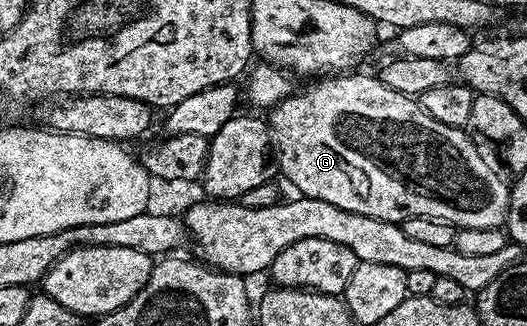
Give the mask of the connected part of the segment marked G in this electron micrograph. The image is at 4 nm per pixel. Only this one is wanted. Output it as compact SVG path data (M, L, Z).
M343 73L338 77L323 77L308 89L304 95L292 93L274 107L270 108L269 130L277 148L277 167L283 170L283 175L296 187L300 196L317 201L329 201L329 205L337 205L337 209L349 209L349 213L361 213L369 217L377 217L381 221L402 224L413 217L437 219L450 223L462 229L493 229L502 228L507 221L507 212L511 209L511 189L505 182L504 176L494 171L485 163L485 158L476 149L474 141L462 127L441 125L441 121L433 121L425 109L410 95L402 95L389 85L385 85L379 77L371 75L355 75L359 73Z

